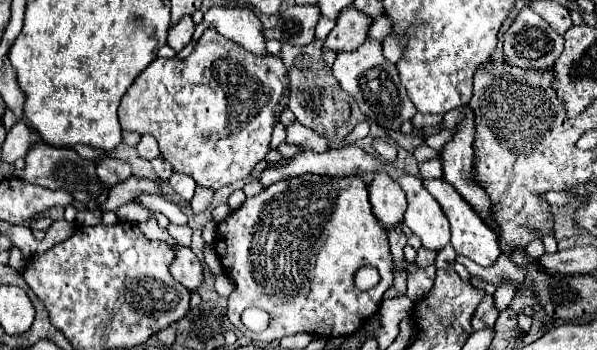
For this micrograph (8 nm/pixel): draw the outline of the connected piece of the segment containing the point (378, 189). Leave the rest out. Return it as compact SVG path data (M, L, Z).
M374 175L372 185L368 187L372 213L380 221L382 227L398 225L404 219L406 211L406 195L398 183L394 183L388 175Z

